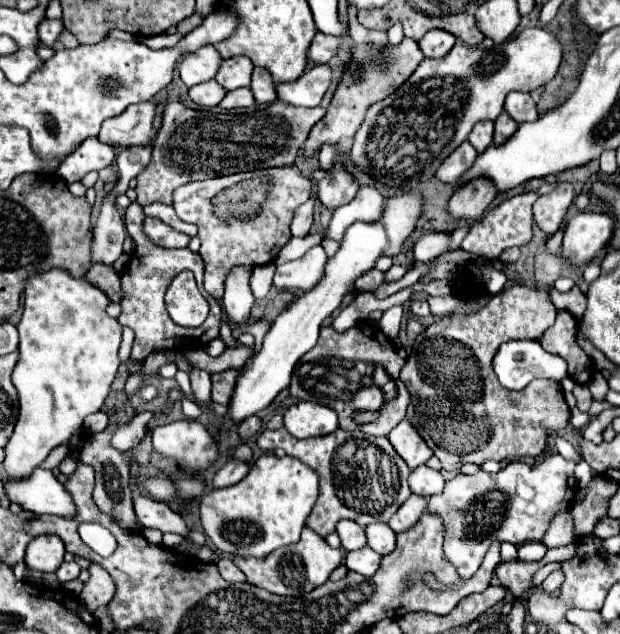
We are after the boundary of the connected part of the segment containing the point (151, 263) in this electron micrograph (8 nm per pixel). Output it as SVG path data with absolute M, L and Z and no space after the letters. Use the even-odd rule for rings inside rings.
M132 201L128 205L128 209L126 209L124 223L126 223L128 235L136 243L136 249L130 255L130 263L128 263L126 271L120 275L120 283L122 283L120 307L122 307L122 313L118 317L120 325L130 327L134 331L134 335L136 335L134 345L132 345L132 359L142 361L142 359L148 357L148 353L158 351L158 349L176 349L176 351L206 349L208 343L218 337L220 321L222 321L222 309L220 309L218 301L212 299L204 289L204 263L202 257L198 253L190 251L190 249L164 249L164 247L158 247L158 245L150 243L146 239L146 235L142 233L142 221L144 221L142 207L136 201ZM136 257L138 257L138 265L136 265ZM184 269L188 269L188 271L192 271L196 275L198 289L210 303L210 313L208 313L206 321L200 327L180 327L180 325L176 325L170 319L170 315L168 315L168 311L164 307L166 287Z

